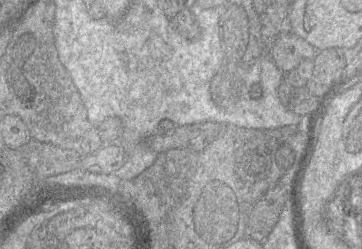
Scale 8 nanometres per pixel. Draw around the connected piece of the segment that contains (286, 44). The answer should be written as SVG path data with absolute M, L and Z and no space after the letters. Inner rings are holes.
M283 30L270 50L270 57L281 72L287 74L303 59L314 59L317 53L318 50L306 40L289 30Z

